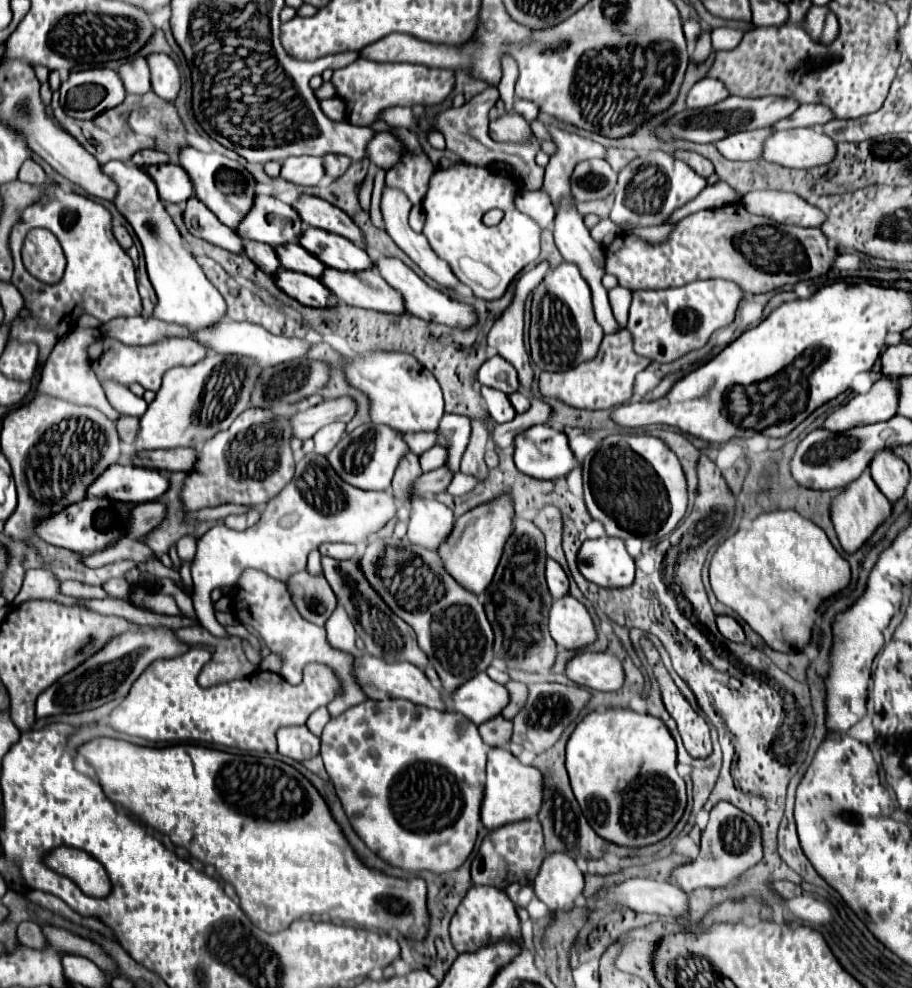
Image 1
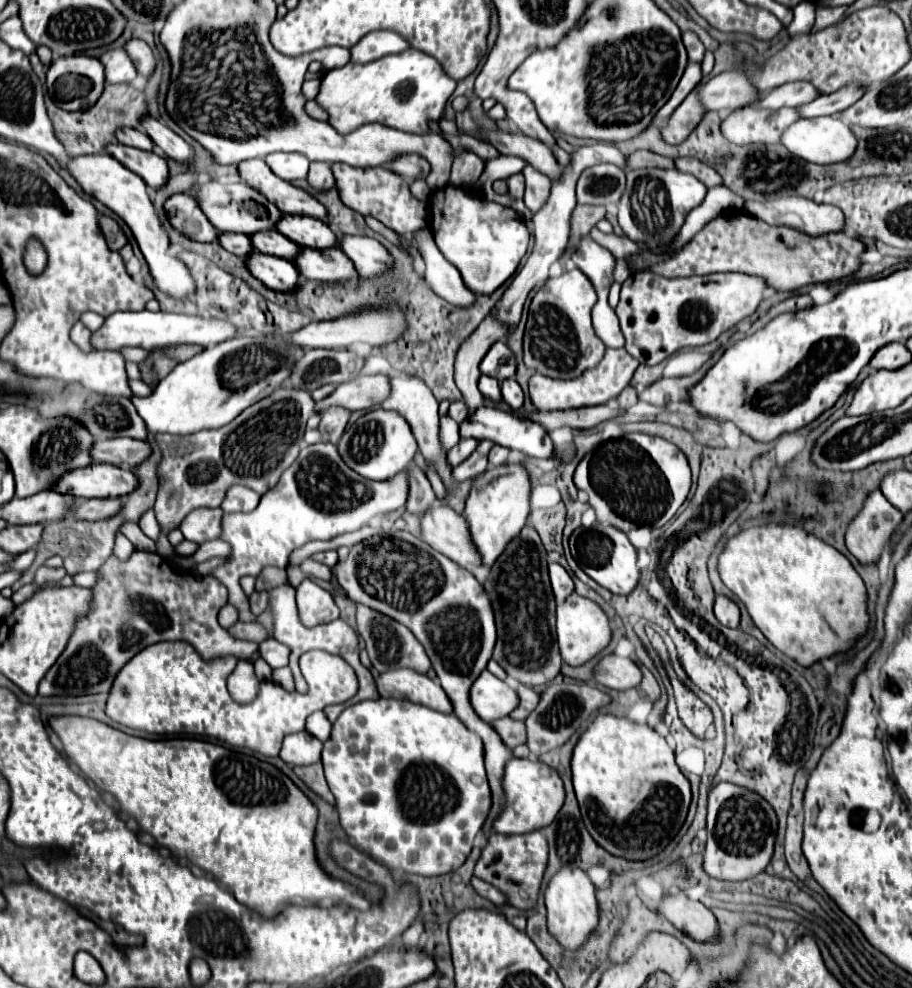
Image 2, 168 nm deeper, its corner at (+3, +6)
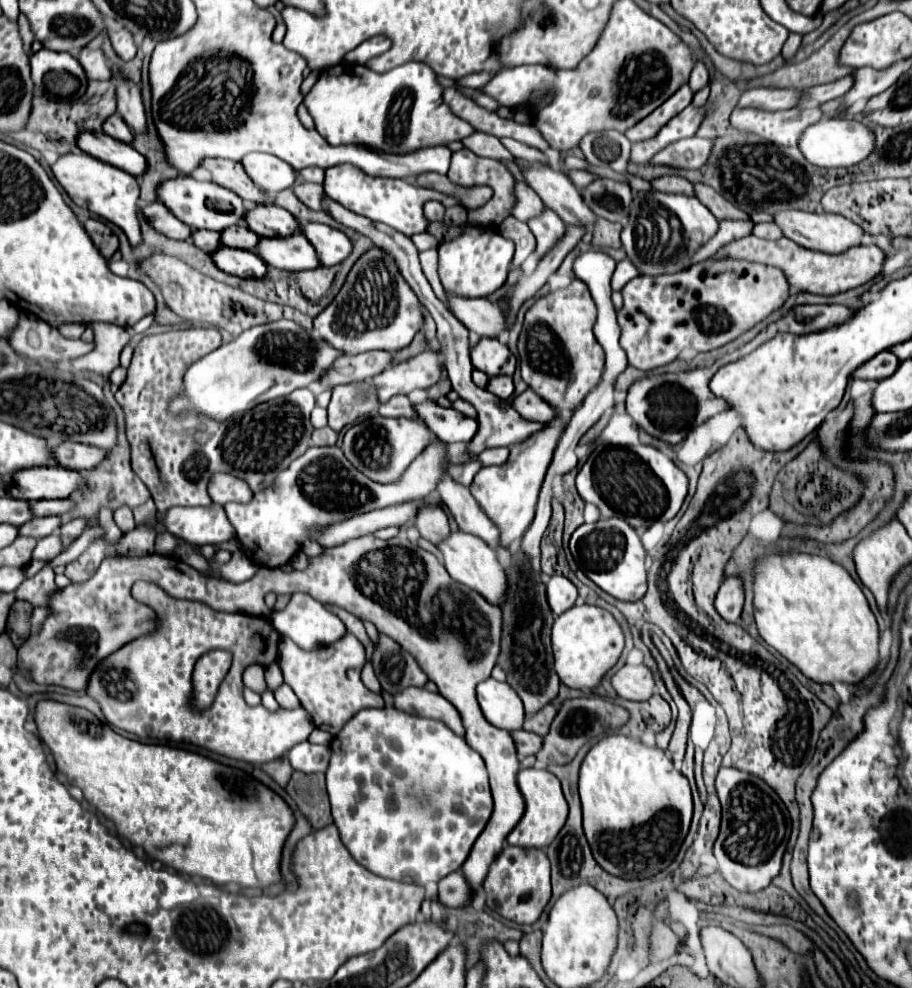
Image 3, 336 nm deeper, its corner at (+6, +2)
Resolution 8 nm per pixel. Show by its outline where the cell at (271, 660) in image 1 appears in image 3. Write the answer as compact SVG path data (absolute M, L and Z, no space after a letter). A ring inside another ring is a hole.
M277 663L265 667L265 681L267 681L267 687L269 687L271 691L275 691L277 687L283 685L283 675L281 675L281 669L279 669Z

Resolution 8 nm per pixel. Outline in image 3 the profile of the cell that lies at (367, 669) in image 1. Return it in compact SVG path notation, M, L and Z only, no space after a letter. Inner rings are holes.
M407 687L405 691L397 693L393 699L395 699L397 709L409 715L419 715L419 717L441 721L447 727L451 727L453 733L461 737L465 735L465 727L461 723L459 711L439 693L429 693L427 689L417 689L417 687Z

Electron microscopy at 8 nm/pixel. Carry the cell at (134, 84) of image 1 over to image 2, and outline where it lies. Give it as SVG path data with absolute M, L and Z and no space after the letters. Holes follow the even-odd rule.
M112 49L100 57L106 69L106 83L132 83L136 69L124 49Z

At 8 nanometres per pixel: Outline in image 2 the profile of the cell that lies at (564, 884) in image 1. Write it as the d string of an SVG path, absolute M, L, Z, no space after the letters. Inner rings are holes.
M572 863L562 865L550 879L544 891L544 903L548 909L548 929L558 937L560 945L576 949L598 925L598 905L594 897L594 885L588 875Z

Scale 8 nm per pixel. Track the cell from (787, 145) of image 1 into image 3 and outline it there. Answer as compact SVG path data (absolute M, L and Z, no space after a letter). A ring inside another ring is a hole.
M823 119L815 127L805 129L799 141L799 149L807 161L817 167L851 167L873 153L875 135L865 123L855 119Z

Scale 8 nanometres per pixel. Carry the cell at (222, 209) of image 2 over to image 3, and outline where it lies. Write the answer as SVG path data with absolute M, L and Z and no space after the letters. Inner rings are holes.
M179 175L175 179L167 179L157 187L157 199L173 211L177 219L181 219L191 229L209 229L209 231L223 231L235 223L243 223L243 215L247 211L247 203L237 197L233 191L211 183L211 181L197 181L191 175Z

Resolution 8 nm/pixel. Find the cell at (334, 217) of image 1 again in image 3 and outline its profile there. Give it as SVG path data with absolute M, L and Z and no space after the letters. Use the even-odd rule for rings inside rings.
M203 159L199 165L211 173L213 183L237 193L247 203L265 203L265 195L261 195L261 191L257 191L257 185L245 177L241 163L229 159Z

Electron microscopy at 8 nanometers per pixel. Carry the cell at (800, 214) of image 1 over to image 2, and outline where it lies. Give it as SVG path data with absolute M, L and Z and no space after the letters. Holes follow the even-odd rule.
M778 197L768 201L746 201L744 209L754 217L772 223L796 227L808 235L840 231L844 213L834 205L814 203L806 197Z

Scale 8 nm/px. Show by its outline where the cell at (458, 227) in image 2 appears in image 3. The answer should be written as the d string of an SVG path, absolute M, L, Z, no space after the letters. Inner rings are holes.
M469 227L465 233L449 243L439 245L439 277L441 285L447 293L457 297L487 297L497 291L505 279L507 269L513 259L513 243L501 235L497 235L491 227Z

